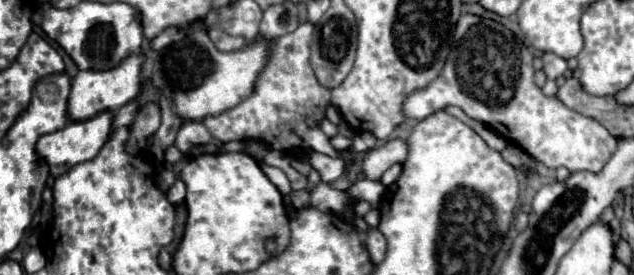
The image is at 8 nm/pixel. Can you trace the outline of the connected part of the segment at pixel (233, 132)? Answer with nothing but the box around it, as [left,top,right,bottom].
[203,22,351,158]

